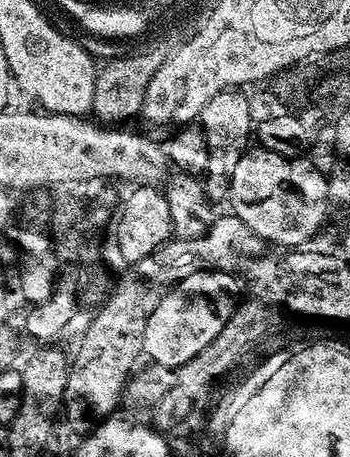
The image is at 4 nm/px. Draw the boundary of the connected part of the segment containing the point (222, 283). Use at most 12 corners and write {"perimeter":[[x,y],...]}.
{"perimeter":[[185,276],[157,304],[143,353],[184,366],[225,328],[241,282]]}

